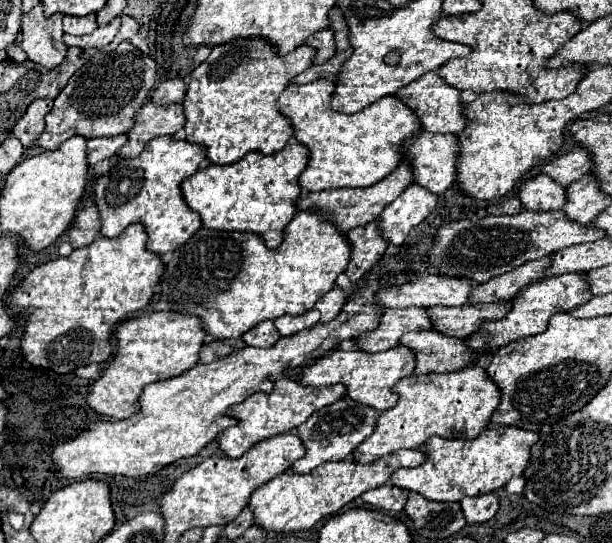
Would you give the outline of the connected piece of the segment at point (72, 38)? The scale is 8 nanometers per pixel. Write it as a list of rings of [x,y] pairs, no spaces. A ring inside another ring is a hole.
[[[115,17],[109,25],[105,27],[97,27],[93,33],[89,35],[63,35],[63,41],[67,47],[81,47],[81,49],[87,49],[87,47],[105,47],[113,41],[115,33],[119,31],[121,27],[121,17]]]

